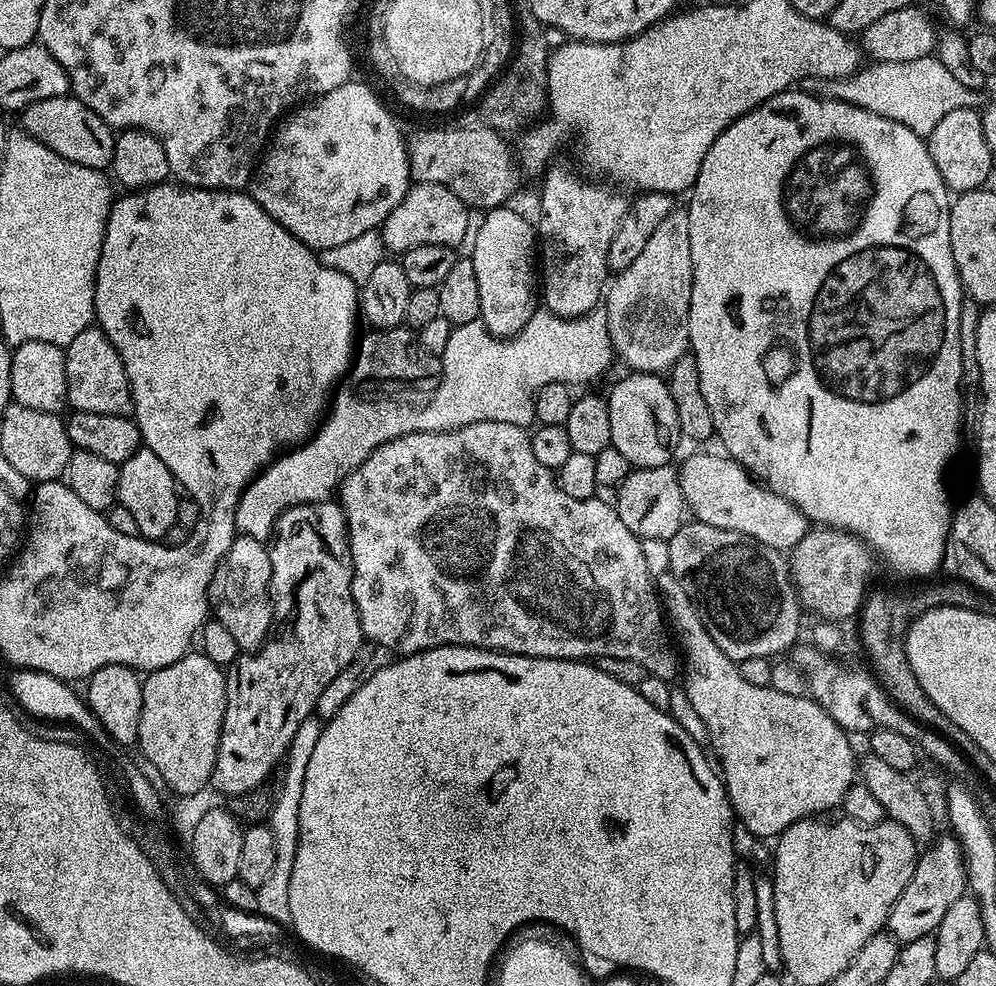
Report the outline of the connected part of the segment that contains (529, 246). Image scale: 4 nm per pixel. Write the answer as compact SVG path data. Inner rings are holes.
M501 206L499 208L490 208L483 213L484 221L480 225L475 225L472 240L472 253L470 259L474 266L474 274L478 274L478 298L480 299L480 319L483 320L485 326L490 330L490 334L497 338L507 338L516 336L522 330L522 326L526 326L526 322L530 322L530 318L538 311L538 232L532 224L520 212L515 212L512 206Z

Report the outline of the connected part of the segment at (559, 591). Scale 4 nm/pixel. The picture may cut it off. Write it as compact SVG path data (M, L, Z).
M474 422L452 432L411 432L399 436L371 452L363 466L344 481L338 492L338 503L344 509L348 523L352 597L360 625L371 643L386 646L386 650L397 657L453 646L486 648L489 652L509 652L515 656L537 656L547 660L584 662L589 658L609 656L640 662L648 675L669 682L675 681L676 672L678 676L678 656L666 627L666 616L662 611L653 573L646 566L646 554L640 537L626 530L622 518L618 518L615 507L609 501L570 498L570 494L562 490L557 473L538 462L528 428L519 428L510 422Z

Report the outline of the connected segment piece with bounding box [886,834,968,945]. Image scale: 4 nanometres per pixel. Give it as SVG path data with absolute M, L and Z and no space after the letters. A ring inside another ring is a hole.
M939 836L917 855L914 874L910 874L906 890L898 894L898 902L894 902L888 912L887 931L892 939L901 945L914 942L923 936L932 936L942 922L942 914L946 914L946 910L950 910L950 906L954 906L954 902L958 902L958 898L966 894L968 882L964 851L956 836Z

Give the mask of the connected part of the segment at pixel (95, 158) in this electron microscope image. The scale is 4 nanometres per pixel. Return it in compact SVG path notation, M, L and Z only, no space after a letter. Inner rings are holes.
M69 94L34 102L24 109L22 119L23 131L29 132L35 140L42 142L42 146L50 146L54 154L62 154L62 158L78 162L78 166L104 170L111 165L117 133L76 96Z

